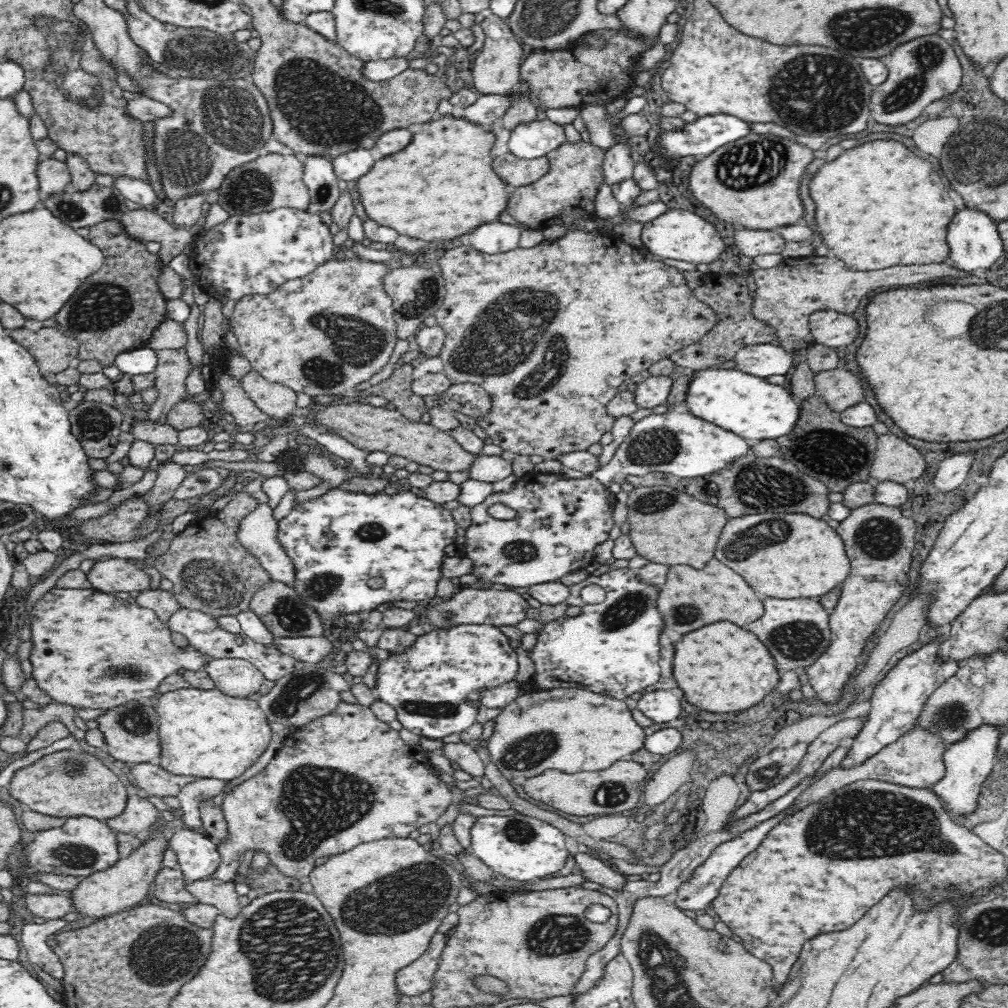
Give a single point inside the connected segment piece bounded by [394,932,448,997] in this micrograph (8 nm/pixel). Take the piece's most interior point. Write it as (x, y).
(412, 980)

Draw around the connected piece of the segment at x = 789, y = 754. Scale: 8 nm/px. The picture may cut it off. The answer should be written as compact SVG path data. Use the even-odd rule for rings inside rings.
M796 743L790 748L774 749L758 757L750 764L745 775L748 790L753 793L776 786L798 766L807 748L807 744Z

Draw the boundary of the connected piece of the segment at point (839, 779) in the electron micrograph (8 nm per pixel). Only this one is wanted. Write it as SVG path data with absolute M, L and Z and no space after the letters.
M916 724L912 730L898 738L896 742L885 746L878 754L868 758L861 765L851 769L840 767L839 769L829 770L820 780L809 786L792 805L797 806L798 810L803 809L812 802L818 802L818 800L826 798L830 792L858 780L879 780L904 787L928 789L930 784L937 783L945 774L943 754L946 748L947 743L939 736L939 732L922 728Z

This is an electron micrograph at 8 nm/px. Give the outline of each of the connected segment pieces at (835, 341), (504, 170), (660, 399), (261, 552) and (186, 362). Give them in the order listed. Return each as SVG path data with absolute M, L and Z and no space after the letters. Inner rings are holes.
M823 310L812 312L808 318L808 327L814 343L820 343L830 348L848 346L858 336L858 324L852 316Z
M512 153L498 155L492 162L492 171L506 183L510 189L536 182L548 172L548 159L520 159Z
M651 376L636 384L634 403L638 409L661 410L670 395L672 379L668 376Z
M258 503L239 524L238 541L248 549L271 576L271 580L293 586L296 567L278 539L278 523L268 503Z
M184 348L157 349L155 387L160 393L148 411L148 424L165 424L168 414L176 404L185 398L186 378L190 372L190 360Z

